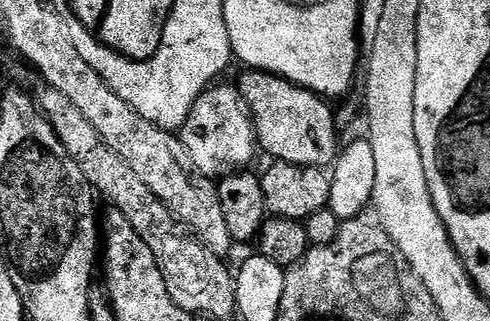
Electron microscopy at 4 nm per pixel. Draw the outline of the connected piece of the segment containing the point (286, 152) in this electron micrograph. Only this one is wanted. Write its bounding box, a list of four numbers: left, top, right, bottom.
[237,70,341,169]

